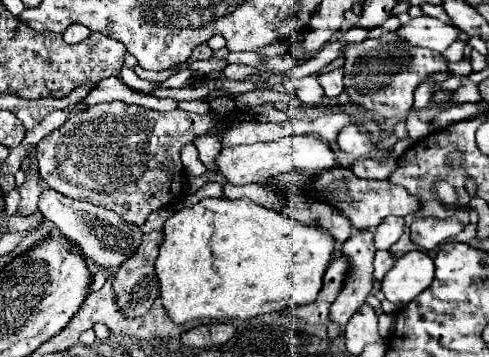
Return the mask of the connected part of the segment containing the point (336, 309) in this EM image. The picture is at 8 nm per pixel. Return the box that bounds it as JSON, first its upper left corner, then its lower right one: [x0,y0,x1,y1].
[329,232,373,328]

